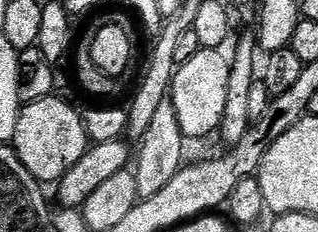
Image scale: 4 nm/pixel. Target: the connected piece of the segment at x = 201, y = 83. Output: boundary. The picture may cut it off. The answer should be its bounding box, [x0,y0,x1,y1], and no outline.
[171,48,230,139]

